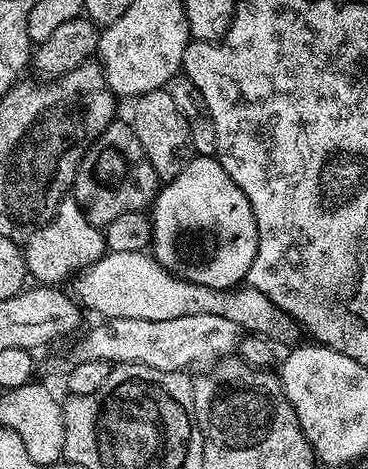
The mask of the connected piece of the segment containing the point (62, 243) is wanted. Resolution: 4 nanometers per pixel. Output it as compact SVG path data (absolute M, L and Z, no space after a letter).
M66 195L61 200L55 215L47 224L25 238L23 248L29 277L45 287L58 286L61 283L59 281L68 282L81 270L94 265L107 252L104 232L89 222L79 203L71 195Z

